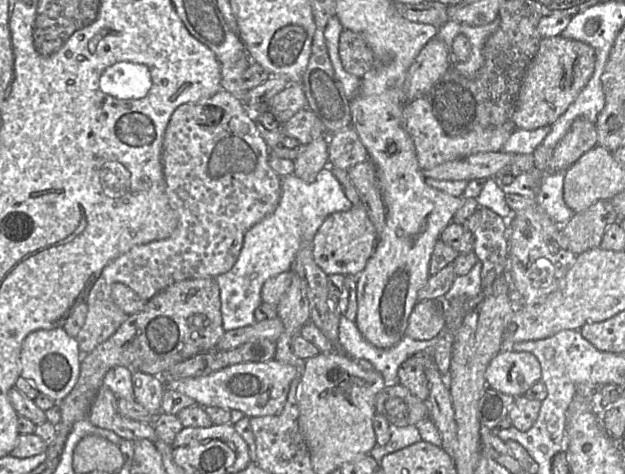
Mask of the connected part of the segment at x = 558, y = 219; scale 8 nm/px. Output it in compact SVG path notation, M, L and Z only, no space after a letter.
M565 171L543 175L535 197L537 205L560 226L568 223L574 214L563 199L564 176Z

